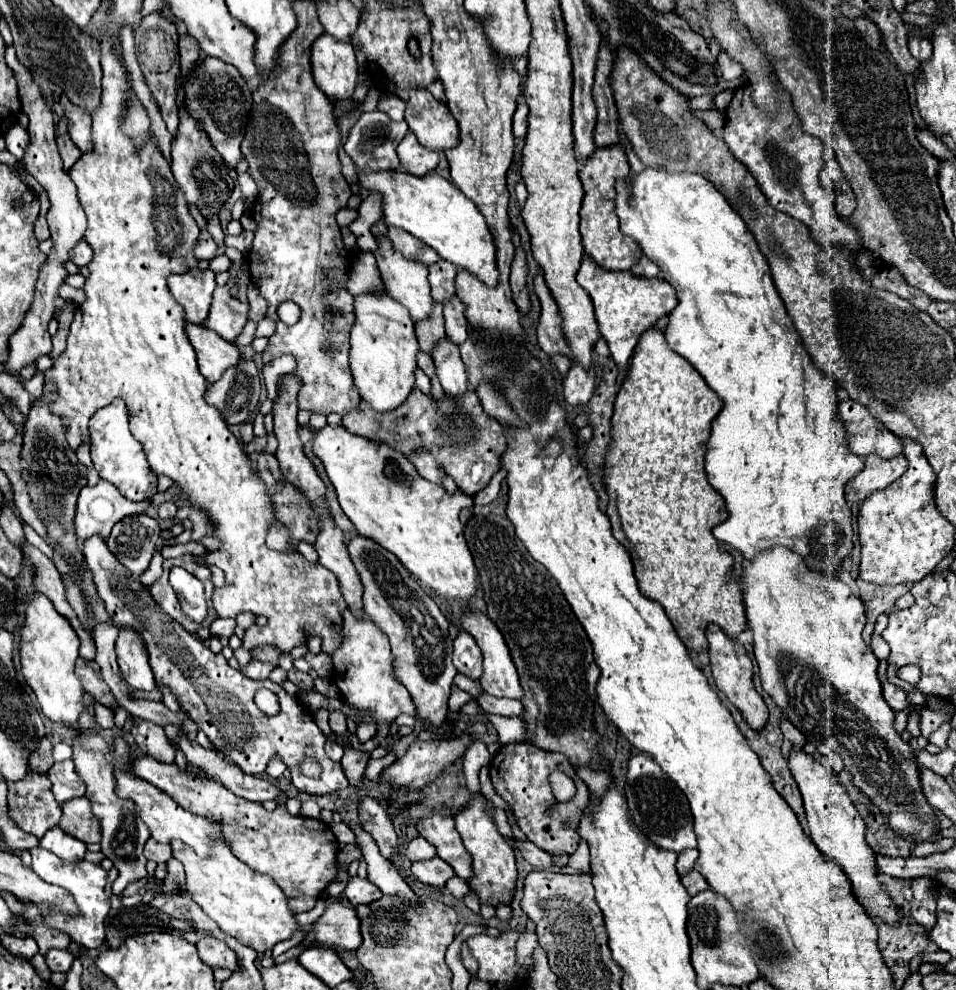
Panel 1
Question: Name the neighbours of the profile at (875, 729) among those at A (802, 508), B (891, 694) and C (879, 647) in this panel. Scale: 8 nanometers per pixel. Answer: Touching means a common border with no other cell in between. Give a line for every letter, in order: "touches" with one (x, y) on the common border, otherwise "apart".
A: touches (798, 554)
B: touches (885, 699)
C: touches (873, 652)

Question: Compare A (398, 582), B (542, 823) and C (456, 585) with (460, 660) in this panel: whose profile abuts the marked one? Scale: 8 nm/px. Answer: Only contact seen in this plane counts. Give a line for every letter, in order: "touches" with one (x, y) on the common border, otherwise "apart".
A: touches (451, 657)
B: apart
C: apart

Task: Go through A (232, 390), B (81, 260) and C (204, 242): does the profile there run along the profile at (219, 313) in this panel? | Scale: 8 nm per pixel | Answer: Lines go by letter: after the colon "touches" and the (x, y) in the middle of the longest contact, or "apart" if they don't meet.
A: apart
B: apart
C: apart

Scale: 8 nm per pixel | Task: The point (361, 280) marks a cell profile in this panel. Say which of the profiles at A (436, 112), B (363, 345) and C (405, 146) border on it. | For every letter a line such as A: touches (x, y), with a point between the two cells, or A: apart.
A: apart
B: touches (368, 292)
C: apart

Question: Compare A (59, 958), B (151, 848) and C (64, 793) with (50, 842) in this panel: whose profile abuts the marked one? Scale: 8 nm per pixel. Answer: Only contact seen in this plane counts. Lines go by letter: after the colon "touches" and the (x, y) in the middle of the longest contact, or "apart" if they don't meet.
A: apart
B: apart
C: apart

